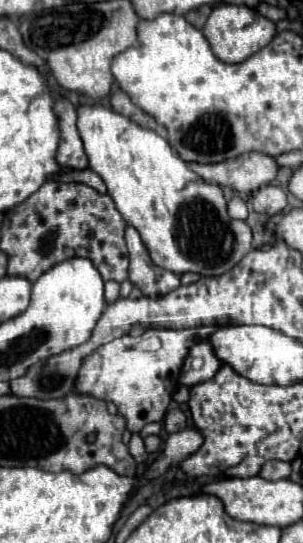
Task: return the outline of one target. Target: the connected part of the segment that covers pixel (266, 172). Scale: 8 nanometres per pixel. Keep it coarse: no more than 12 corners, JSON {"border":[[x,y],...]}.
{"border":[[256,151],[190,167],[208,183],[244,195],[272,183],[276,159]]}

